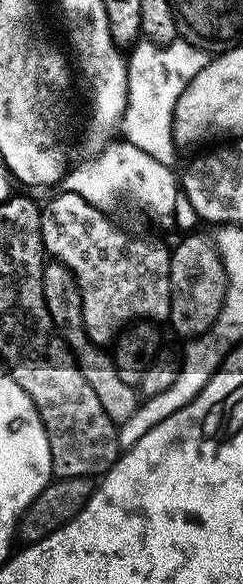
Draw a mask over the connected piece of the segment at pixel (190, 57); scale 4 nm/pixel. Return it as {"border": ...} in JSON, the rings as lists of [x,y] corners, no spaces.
{"border":[[[176,38],[174,43],[157,47],[154,43],[139,41],[130,48],[127,61],[127,104],[121,124],[121,135],[144,153],[163,165],[174,168],[177,144],[173,137],[173,110],[155,111],[155,99],[174,101],[205,69],[209,55],[199,47]]]}

